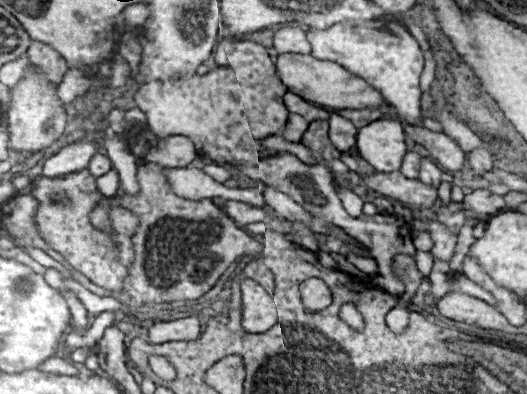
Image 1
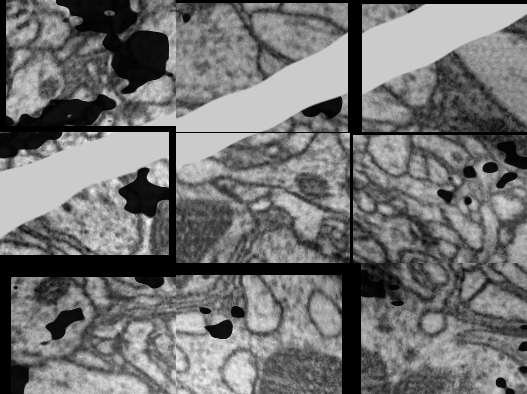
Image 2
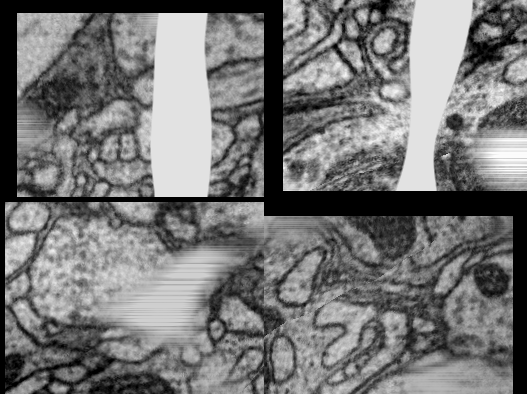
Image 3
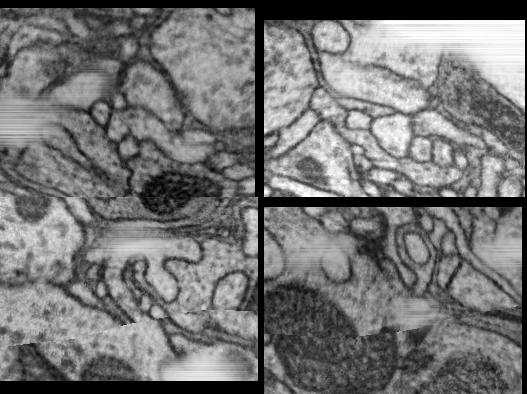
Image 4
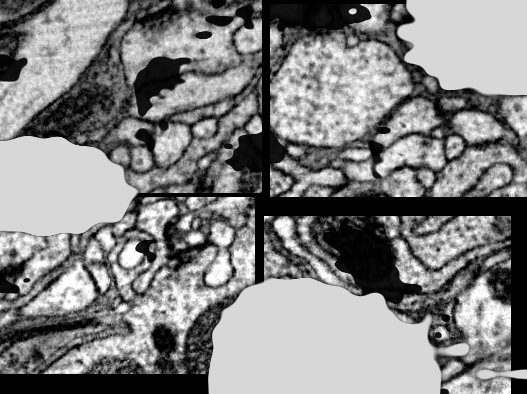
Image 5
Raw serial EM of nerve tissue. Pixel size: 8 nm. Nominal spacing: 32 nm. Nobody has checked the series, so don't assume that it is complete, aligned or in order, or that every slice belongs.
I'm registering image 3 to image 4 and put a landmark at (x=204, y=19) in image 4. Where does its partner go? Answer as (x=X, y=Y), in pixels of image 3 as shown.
(x=129, y=236)

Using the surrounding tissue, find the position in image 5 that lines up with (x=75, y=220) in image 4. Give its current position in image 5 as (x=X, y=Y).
(x=465, y=298)

